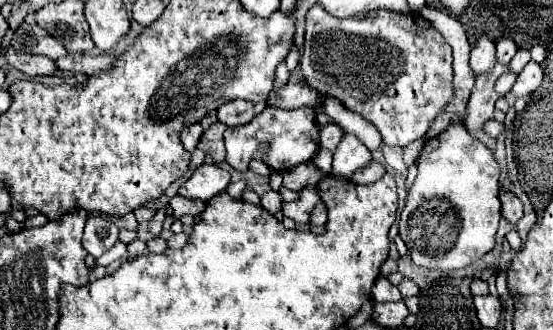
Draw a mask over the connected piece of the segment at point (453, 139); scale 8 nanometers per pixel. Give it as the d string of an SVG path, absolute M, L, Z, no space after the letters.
M459 124L427 140L415 164L419 174L407 194L399 220L399 236L409 246L413 262L423 268L457 270L493 250L501 218L501 168L493 152Z

